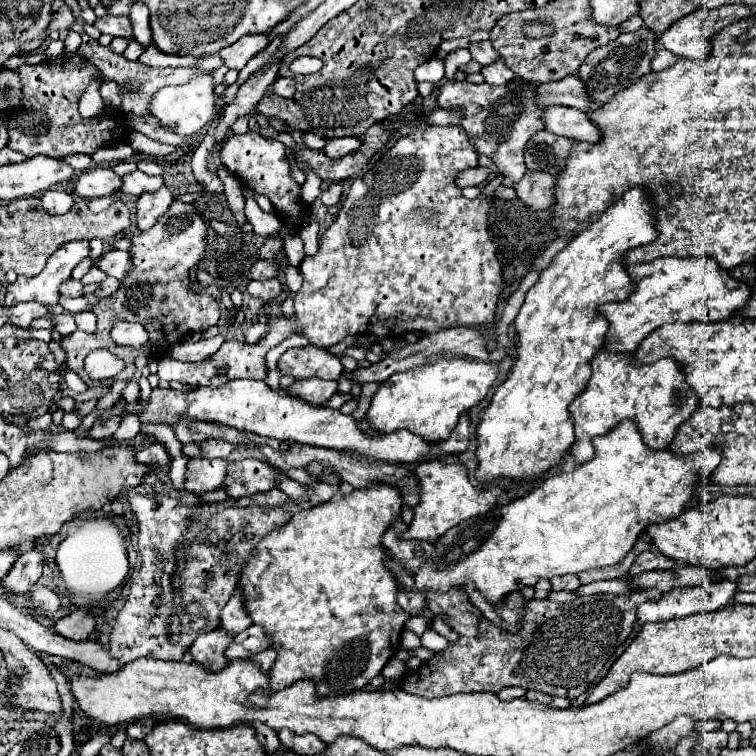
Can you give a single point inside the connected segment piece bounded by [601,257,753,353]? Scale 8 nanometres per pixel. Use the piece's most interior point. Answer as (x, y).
(670, 289)

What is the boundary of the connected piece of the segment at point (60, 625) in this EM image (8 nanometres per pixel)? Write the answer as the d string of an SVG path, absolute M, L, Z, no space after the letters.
M77 607L55 623L55 631L73 641L85 641L95 631L95 617L89 607Z

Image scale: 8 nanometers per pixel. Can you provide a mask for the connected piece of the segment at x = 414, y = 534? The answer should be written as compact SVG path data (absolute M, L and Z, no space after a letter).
M423 461L417 465L415 475L421 483L421 501L413 509L415 517L409 529L403 533L403 539L423 539L423 541L437 541L447 529L455 527L457 523L481 515L495 507L497 499L503 495L501 487L479 489L473 487L467 477L467 467L463 463L441 463L441 461Z

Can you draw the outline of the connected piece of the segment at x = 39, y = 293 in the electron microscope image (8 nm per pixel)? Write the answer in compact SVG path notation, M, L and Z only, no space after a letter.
M65 243L47 261L39 275L25 277L19 275L15 283L9 285L5 295L5 305L15 305L21 301L39 301L43 305L59 303L59 287L71 279L71 271L89 255L89 243Z

